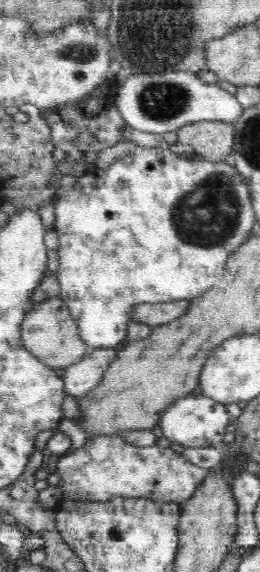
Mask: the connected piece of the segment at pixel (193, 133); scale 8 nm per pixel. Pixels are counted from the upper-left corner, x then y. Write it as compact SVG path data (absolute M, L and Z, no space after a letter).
M201 121L176 131L178 142L190 146L199 157L211 162L231 160L234 125L224 121Z

